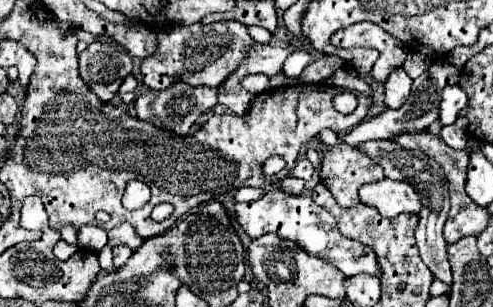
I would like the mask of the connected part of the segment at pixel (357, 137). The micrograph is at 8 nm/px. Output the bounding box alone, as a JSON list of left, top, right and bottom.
[344,62,460,146]

